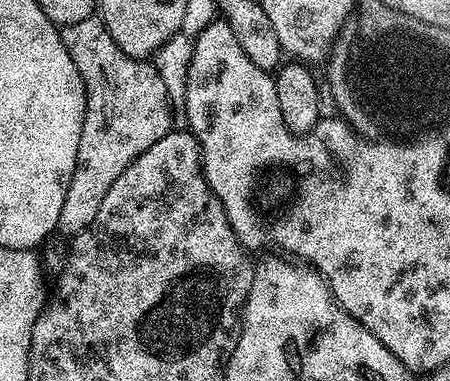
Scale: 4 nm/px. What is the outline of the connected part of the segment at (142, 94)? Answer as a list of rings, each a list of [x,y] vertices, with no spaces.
[[[100,18],[61,27],[60,33],[63,45],[67,45],[67,51],[85,81],[85,121],[77,168],[57,222],[62,232],[76,233],[95,221],[95,213],[99,213],[107,189],[115,185],[117,178],[144,151],[163,138],[174,123],[173,111],[169,108],[171,100],[157,68],[152,62],[127,57],[127,53],[115,45]]]

